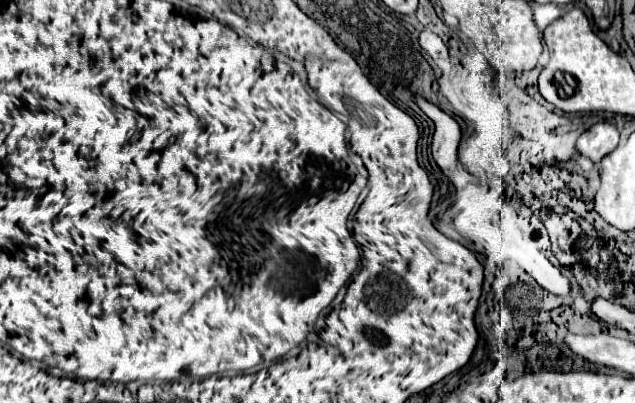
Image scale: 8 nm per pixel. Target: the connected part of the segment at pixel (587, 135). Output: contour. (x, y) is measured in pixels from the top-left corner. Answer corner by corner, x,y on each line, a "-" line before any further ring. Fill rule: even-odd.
597,123
589,131
585,131
577,141
577,151
599,163
605,155
609,155
619,145
619,131
611,123

